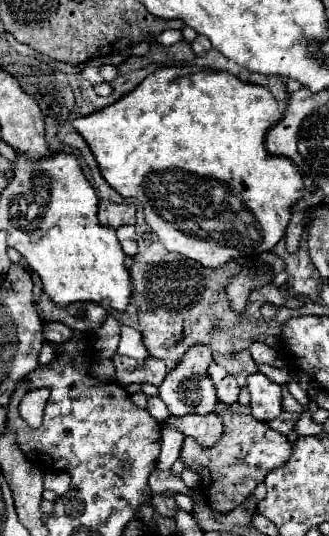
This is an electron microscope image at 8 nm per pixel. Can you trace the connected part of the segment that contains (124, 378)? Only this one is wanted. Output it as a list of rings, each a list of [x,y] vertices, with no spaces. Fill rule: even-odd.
[[[114,354],[112,362],[115,366],[116,380],[120,384],[144,384],[150,382],[154,386],[162,384],[162,378],[168,374],[168,366],[164,360],[158,358],[144,358],[144,360],[136,360],[130,356],[120,356]]]

